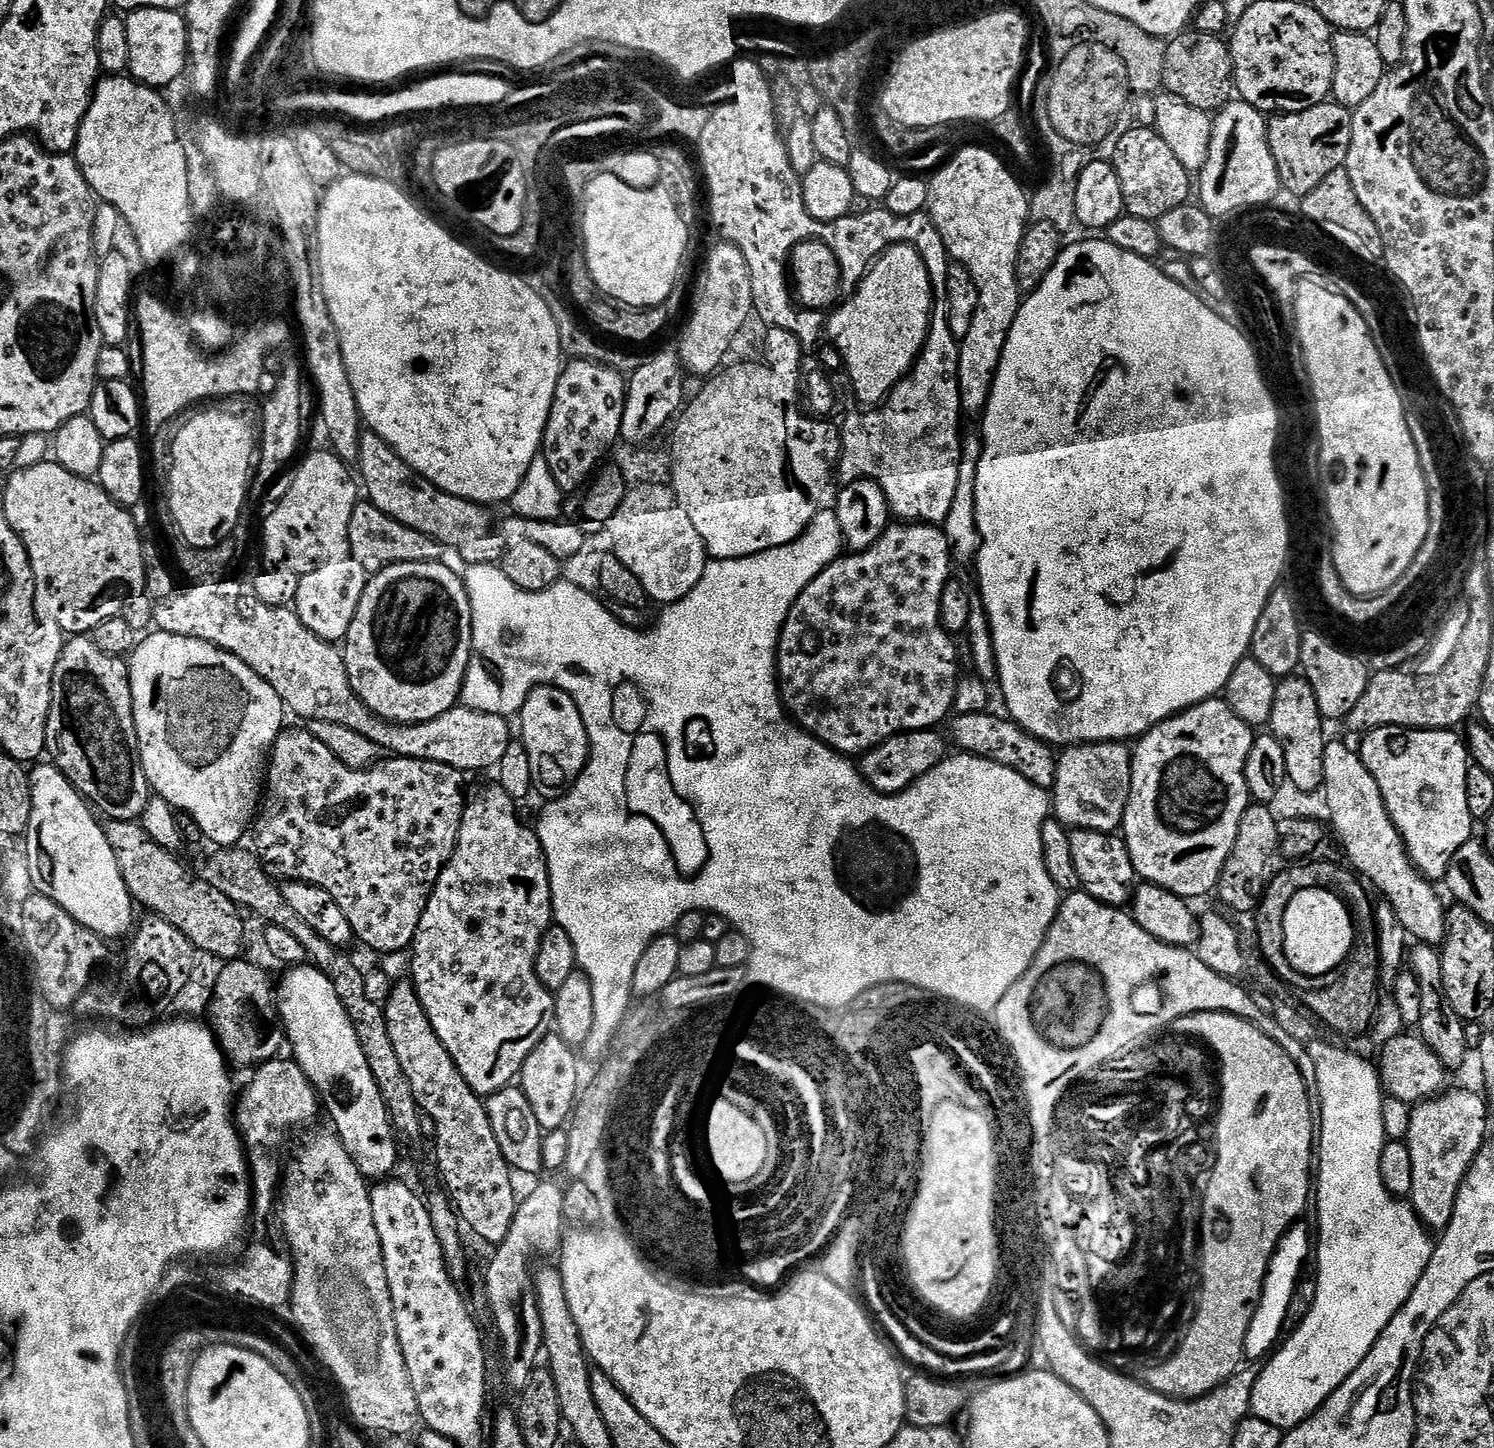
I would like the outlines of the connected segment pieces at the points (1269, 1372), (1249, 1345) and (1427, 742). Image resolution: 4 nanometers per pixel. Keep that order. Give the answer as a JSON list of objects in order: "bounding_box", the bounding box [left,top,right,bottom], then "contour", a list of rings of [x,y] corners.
[{"bounding_box":[1251,1040,1434,1430],"contour":[[[1320,1040],[1308,1044],[1308,1053],[1310,1058],[1316,1060],[1318,1094],[1322,1098],[1322,1114],[1318,1118],[1318,1171],[1314,1176],[1314,1212],[1316,1208],[1316,1224],[1320,1227],[1320,1241],[1317,1239],[1314,1244],[1314,1262],[1316,1258],[1316,1268],[1320,1271],[1316,1276],[1316,1301],[1312,1304],[1312,1313],[1301,1322],[1300,1329],[1288,1341],[1285,1339],[1271,1353],[1270,1359],[1264,1365],[1269,1364],[1264,1369],[1262,1367],[1259,1369],[1252,1395],[1251,1415],[1257,1416],[1262,1422],[1270,1422],[1270,1426],[1281,1430],[1291,1430],[1298,1427],[1304,1420],[1311,1418],[1327,1402],[1330,1394],[1334,1394],[1334,1390],[1338,1390],[1338,1386],[1342,1386],[1342,1382],[1346,1382],[1346,1378],[1350,1374],[1354,1374],[1354,1370],[1366,1358],[1366,1354],[1370,1354],[1370,1350],[1382,1334],[1382,1330],[1386,1330],[1386,1326],[1398,1314],[1398,1310],[1410,1298],[1410,1294],[1414,1294],[1422,1274],[1428,1268],[1434,1247],[1434,1240],[1428,1237],[1431,1236],[1429,1229],[1424,1227],[1424,1223],[1416,1215],[1411,1203],[1405,1202],[1403,1199],[1396,1199],[1387,1192],[1382,1184],[1379,1158],[1382,1156],[1386,1141],[1382,1130],[1384,1096],[1377,1065],[1373,1061],[1371,1064],[1370,1061],[1363,1060],[1362,1057],[1355,1056],[1352,1052],[1347,1052],[1344,1048],[1335,1048],[1332,1044],[1322,1044]]]},{"bounding_box":[1244,1222,1312,1362],"contour":[[[1304,1222],[1292,1225],[1286,1235],[1280,1240],[1272,1255],[1270,1266],[1267,1268],[1267,1276],[1263,1284],[1263,1296],[1259,1300],[1258,1310],[1251,1319],[1250,1329],[1246,1332],[1244,1343],[1244,1357],[1247,1361],[1256,1362],[1260,1358],[1265,1359],[1279,1343],[1282,1328],[1290,1312],[1296,1286],[1302,1272],[1302,1268],[1312,1252],[1312,1238],[1308,1236],[1308,1228]]]},{"bounding_box":[1358,728,1474,882],"contour":[[[1375,728],[1374,731],[1367,733],[1363,737],[1364,740],[1358,744],[1358,751],[1362,762],[1366,766],[1366,770],[1370,770],[1370,774],[1374,774],[1374,782],[1378,782],[1378,790],[1382,790],[1382,798],[1386,810],[1390,814],[1390,818],[1394,822],[1394,826],[1398,830],[1398,834],[1404,843],[1404,849],[1408,852],[1408,857],[1412,859],[1412,864],[1420,871],[1421,876],[1429,882],[1443,881],[1450,870],[1450,858],[1454,858],[1454,854],[1458,854],[1458,850],[1462,850],[1462,846],[1467,840],[1473,839],[1474,821],[1470,814],[1470,805],[1466,802],[1466,774],[1470,767],[1469,747],[1463,739],[1456,737],[1457,733],[1452,730],[1441,730],[1439,728],[1413,728],[1411,730],[1401,730],[1399,728]]]}]

